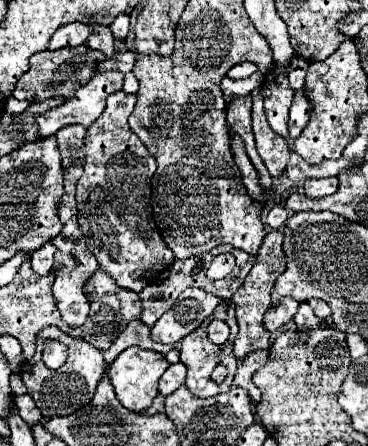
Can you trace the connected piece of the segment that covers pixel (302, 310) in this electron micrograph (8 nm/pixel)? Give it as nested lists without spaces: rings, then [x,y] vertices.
[[[301,303],[301,307],[299,307],[299,311],[297,311],[297,315],[295,315],[293,321],[295,321],[297,329],[301,329],[301,331],[305,331],[305,329],[315,329],[315,327],[327,327],[325,319],[317,317],[307,303]]]

